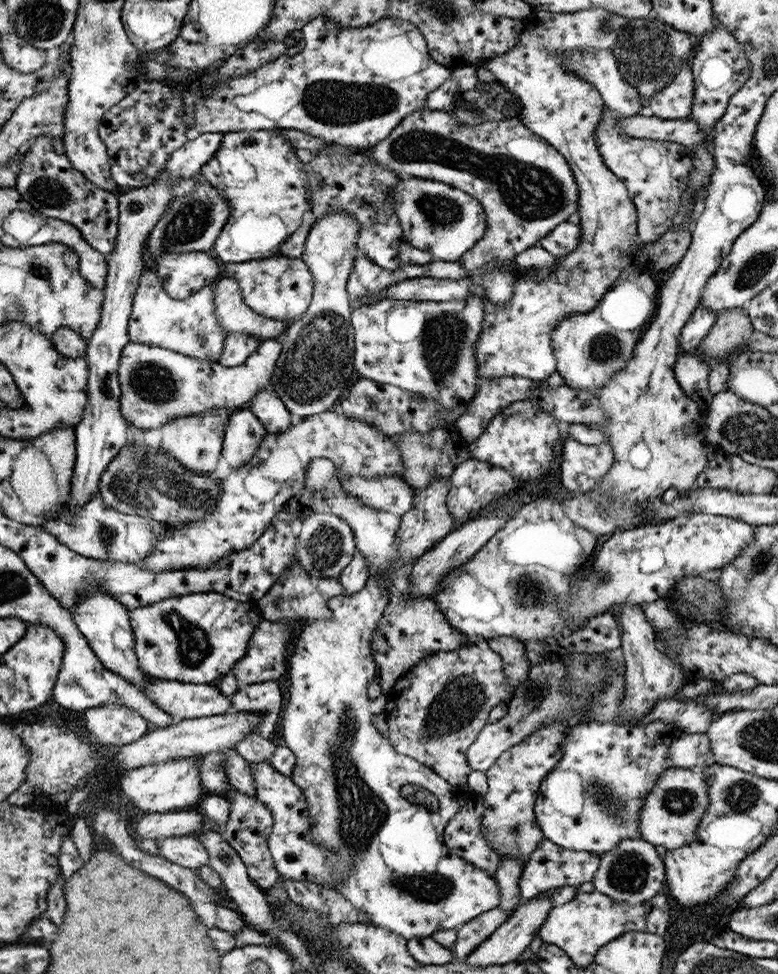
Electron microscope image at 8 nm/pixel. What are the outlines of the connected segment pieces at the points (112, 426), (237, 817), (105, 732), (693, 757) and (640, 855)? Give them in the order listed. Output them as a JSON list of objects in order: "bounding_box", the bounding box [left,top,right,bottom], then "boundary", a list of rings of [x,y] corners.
[{"bounding_box":[69,133,223,508],"boundary":[[[200,133],[198,138],[186,141],[178,150],[168,157],[166,166],[161,175],[148,186],[140,188],[128,188],[126,193],[120,194],[119,218],[120,234],[119,244],[115,252],[106,256],[109,264],[106,288],[104,288],[104,301],[102,306],[102,317],[99,326],[87,341],[88,400],[82,420],[75,426],[76,435],[76,460],[71,478],[71,497],[69,508],[81,508],[87,504],[95,494],[99,492],[99,482],[107,466],[122,452],[123,446],[129,442],[127,434],[127,419],[122,413],[122,384],[119,376],[119,362],[123,350],[126,348],[130,335],[128,334],[128,321],[132,316],[132,302],[135,292],[140,283],[140,278],[146,270],[145,245],[150,231],[162,218],[168,205],[172,202],[173,180],[191,178],[200,172],[216,150],[221,145],[223,133]]]},{"bounding_box":[220,788,279,891],"boundary":[[[233,788],[226,792],[224,796],[230,800],[231,807],[228,820],[225,822],[225,827],[220,835],[242,859],[248,878],[262,889],[269,891],[276,884],[279,875],[267,843],[269,834],[273,831],[272,813],[256,797],[246,796]]]},{"bounding_box":[84,705,151,748],"boundary":[[[104,705],[86,709],[84,720],[86,728],[104,746],[110,744],[120,748],[136,742],[151,730],[147,720],[124,705]]]},{"bounding_box":[670,733,715,770],"boundary":[[[687,733],[672,742],[670,749],[672,767],[703,770],[715,763],[710,740],[705,733]]]},{"bounding_box":[593,838,666,906],"boundary":[[[627,838],[602,857],[593,878],[594,891],[613,898],[615,902],[636,906],[664,890],[664,873],[666,864],[657,854],[654,843],[646,842],[643,838]]]}]

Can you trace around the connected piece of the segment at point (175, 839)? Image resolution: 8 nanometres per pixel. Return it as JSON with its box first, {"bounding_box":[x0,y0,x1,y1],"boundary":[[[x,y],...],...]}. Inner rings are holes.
{"bounding_box":[158,835,209,869],"boundary":[[[196,835],[172,836],[160,841],[158,855],[174,864],[196,869],[209,861],[204,847]]]}

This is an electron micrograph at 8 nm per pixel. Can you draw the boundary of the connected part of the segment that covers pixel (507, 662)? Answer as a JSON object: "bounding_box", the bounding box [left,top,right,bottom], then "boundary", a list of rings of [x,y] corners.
{"bounding_box":[487,637,532,688],"boundary":[[[494,637],[487,646],[502,657],[508,686],[517,688],[528,678],[532,663],[525,655],[524,643],[512,637]]]}

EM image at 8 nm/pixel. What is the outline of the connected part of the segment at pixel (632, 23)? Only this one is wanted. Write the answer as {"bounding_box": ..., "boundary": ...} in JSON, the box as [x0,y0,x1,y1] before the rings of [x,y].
{"bounding_box":[610,16,694,109],"boundary":[[[646,16],[630,19],[628,28],[619,38],[620,46],[610,50],[617,57],[619,73],[626,82],[630,82],[638,91],[641,104],[647,109],[647,102],[662,90],[664,85],[674,80],[679,70],[683,68],[694,52],[694,40],[686,34],[667,25],[656,16]]]}

